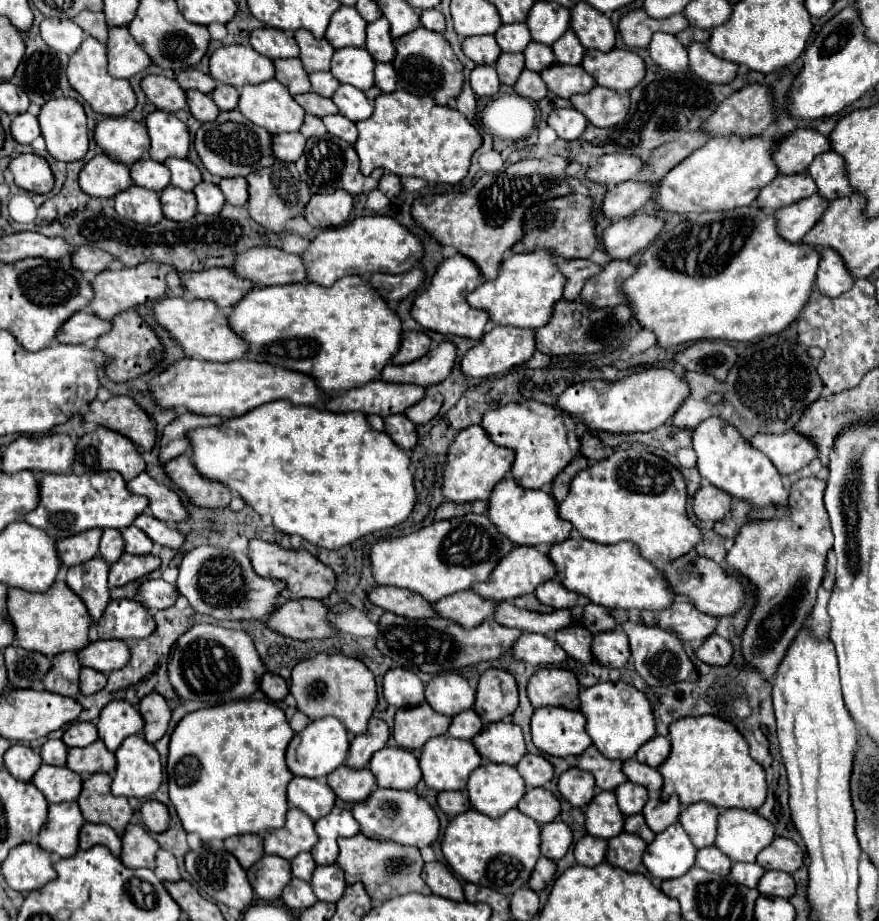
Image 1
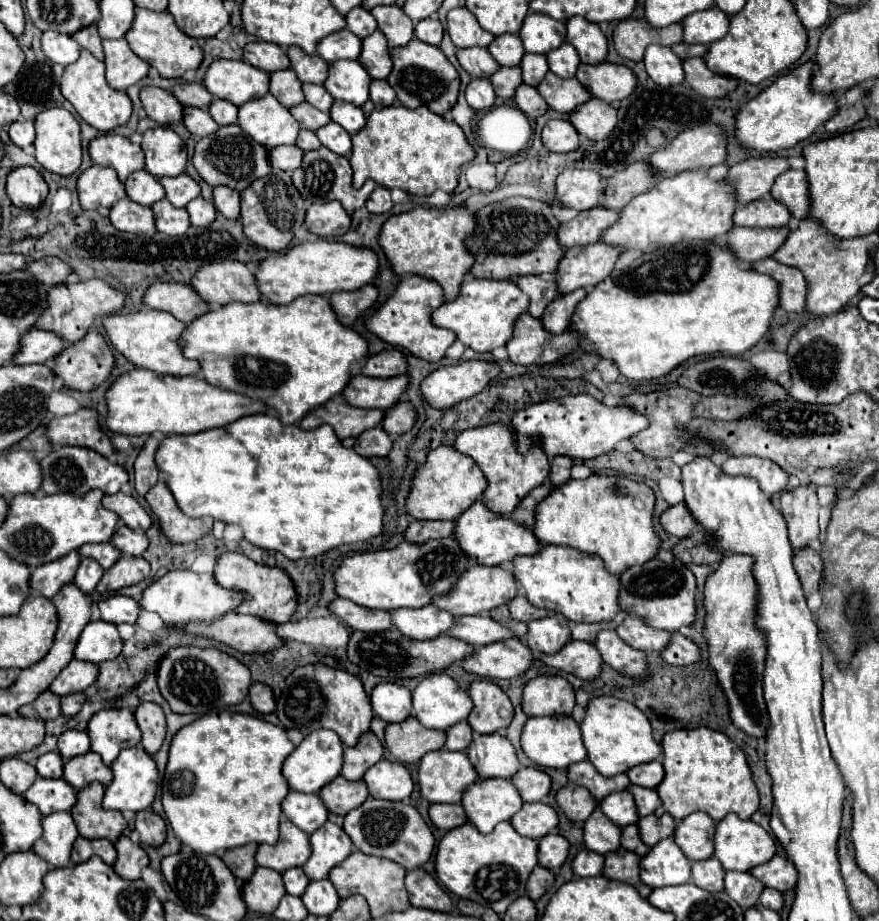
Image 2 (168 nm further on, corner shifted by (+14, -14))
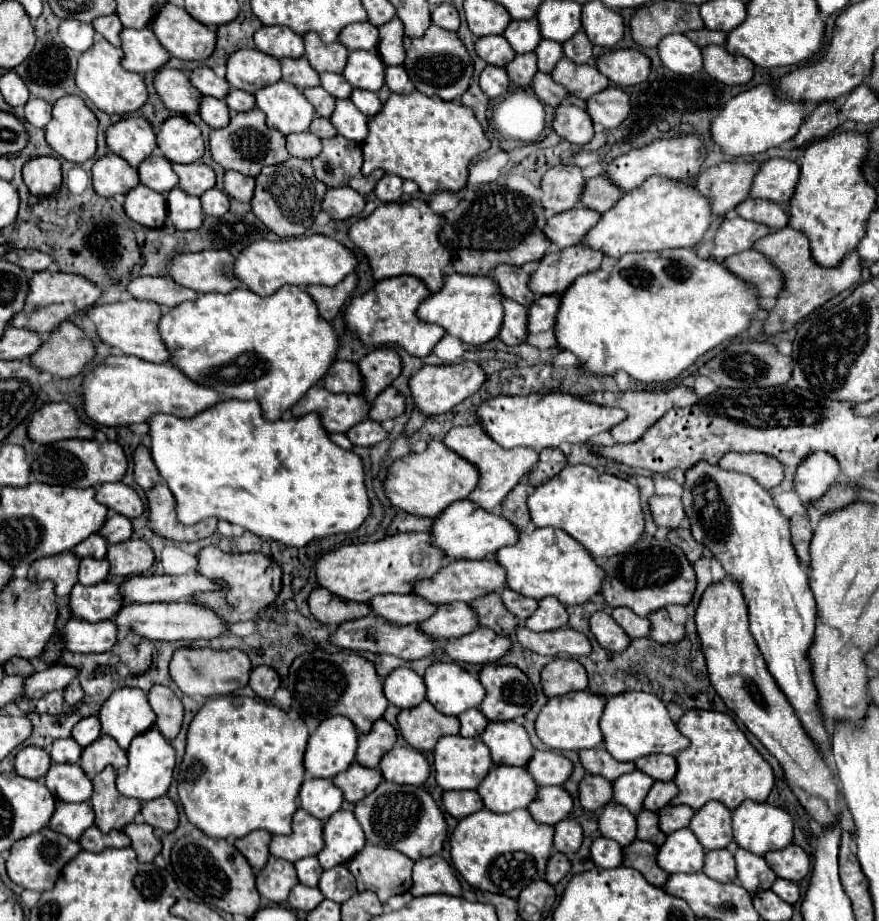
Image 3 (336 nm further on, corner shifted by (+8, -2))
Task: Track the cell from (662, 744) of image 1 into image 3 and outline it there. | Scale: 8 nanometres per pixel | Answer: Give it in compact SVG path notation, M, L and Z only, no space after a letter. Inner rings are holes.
M646 755L636 761L636 769L650 775L654 781L672 781L678 765L674 755Z

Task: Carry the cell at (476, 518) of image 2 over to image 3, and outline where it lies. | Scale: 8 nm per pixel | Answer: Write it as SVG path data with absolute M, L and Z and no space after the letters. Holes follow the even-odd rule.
M468 499L456 501L450 507L446 507L446 511L442 511L442 515L436 517L432 527L432 543L436 543L436 547L442 547L448 557L456 559L492 557L500 547L516 543L518 535L518 529L508 519L504 519L502 515L488 513L480 509L478 503Z

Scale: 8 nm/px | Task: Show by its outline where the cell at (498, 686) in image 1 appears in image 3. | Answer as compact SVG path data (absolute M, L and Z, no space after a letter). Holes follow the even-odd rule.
M484 665L480 671L480 683L486 689L486 697L480 705L480 711L490 721L508 721L520 719L528 713L528 677L512 665Z

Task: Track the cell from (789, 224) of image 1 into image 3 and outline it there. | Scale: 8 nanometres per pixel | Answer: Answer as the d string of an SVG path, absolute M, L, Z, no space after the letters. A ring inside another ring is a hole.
M740 217L726 219L714 237L716 247L712 251L712 259L724 261L730 255L752 249L758 239L762 239L764 235L770 235L770 233L772 233L772 229L768 225L762 225L756 221L750 223Z

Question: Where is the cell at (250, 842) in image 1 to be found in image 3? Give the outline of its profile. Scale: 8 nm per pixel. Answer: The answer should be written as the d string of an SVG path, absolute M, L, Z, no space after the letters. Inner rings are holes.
M252 831L246 837L234 841L234 847L246 857L254 871L260 871L260 867L264 867L264 863L268 861L270 837L272 835L268 831Z

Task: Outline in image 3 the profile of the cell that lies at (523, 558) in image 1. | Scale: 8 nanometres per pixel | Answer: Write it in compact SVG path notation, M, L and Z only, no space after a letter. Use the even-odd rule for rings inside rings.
M452 559L440 575L434 575L432 579L424 579L424 583L416 583L416 595L424 597L430 603L442 605L442 603L454 603L464 601L472 603L478 597L484 597L488 593L496 593L506 587L506 571L496 563L496 559L482 559L482 561L468 561L468 559Z

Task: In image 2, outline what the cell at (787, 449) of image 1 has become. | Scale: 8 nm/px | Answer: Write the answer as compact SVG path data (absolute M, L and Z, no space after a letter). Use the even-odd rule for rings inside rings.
M728 457L720 469L726 475L744 475L744 477L752 477L758 481L760 489L766 495L774 495L784 491L786 483L788 483L788 475L786 471L782 471L774 461L770 459L762 459L762 457Z

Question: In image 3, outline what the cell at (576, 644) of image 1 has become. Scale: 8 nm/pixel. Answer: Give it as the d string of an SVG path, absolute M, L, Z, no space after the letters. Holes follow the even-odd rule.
M544 597L538 603L538 609L534 611L534 615L528 617L524 625L528 629L532 629L532 631L554 631L554 629L562 629L562 627L568 625L566 607L560 601L556 601L554 597Z

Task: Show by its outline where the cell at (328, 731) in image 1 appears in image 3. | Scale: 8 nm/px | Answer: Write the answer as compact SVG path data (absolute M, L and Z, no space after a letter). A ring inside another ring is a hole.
M328 717L310 735L304 767L312 777L332 779L354 761L358 731L344 717Z

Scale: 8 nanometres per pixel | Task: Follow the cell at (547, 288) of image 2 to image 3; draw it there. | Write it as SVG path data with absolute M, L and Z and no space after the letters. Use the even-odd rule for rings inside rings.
M500 265L494 269L494 279L498 281L500 289L504 291L504 297L510 297L528 307L534 303L534 293L528 287L530 273L526 273L522 267Z

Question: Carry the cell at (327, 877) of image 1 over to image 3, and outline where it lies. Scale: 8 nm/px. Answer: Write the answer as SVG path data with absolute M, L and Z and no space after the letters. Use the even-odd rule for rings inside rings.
M336 865L322 873L318 889L322 891L322 895L326 899L344 903L348 897L352 897L356 893L356 879L344 865Z

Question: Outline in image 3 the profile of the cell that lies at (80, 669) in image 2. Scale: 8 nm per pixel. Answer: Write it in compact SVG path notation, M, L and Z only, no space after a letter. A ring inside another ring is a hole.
M62 663L52 665L48 669L44 669L44 671L36 671L30 677L30 681L26 683L26 691L24 691L22 697L36 697L38 699L40 695L46 695L50 691L64 689L76 679L78 673L80 673L78 667L62 665Z

